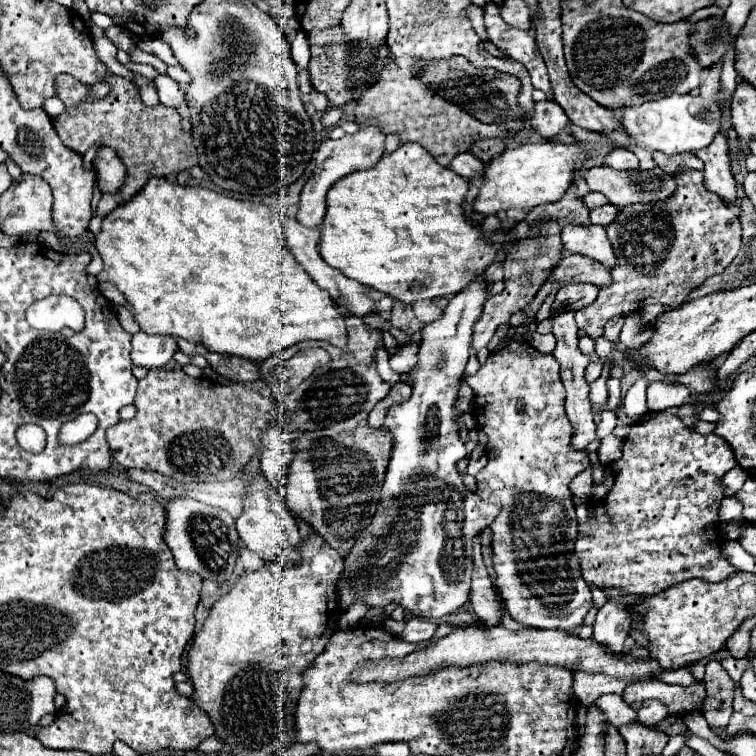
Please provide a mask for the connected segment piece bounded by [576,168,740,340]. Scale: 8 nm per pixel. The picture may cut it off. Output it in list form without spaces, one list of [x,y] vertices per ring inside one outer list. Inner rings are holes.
[[[680,168],[672,174],[676,180],[676,192],[672,198],[656,204],[634,204],[620,208],[616,222],[612,222],[608,230],[608,238],[614,246],[616,266],[610,270],[612,284],[600,288],[596,302],[586,306],[584,310],[576,312],[576,324],[584,330],[590,338],[600,338],[604,332],[604,324],[612,316],[626,316],[632,314],[646,304],[664,304],[668,308],[678,308],[686,302],[692,290],[696,290],[706,278],[720,274],[738,254],[740,250],[740,222],[738,222],[738,208],[728,208],[722,200],[704,188],[704,172]]]

